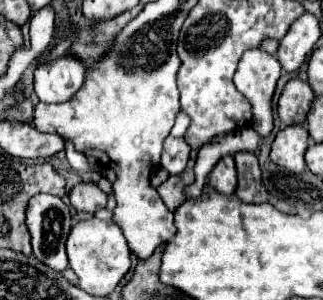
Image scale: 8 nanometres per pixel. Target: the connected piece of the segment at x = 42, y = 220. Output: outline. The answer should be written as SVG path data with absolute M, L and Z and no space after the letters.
M51 194L33 196L27 208L27 228L31 232L33 256L57 272L69 266L65 240L71 230L71 208Z

